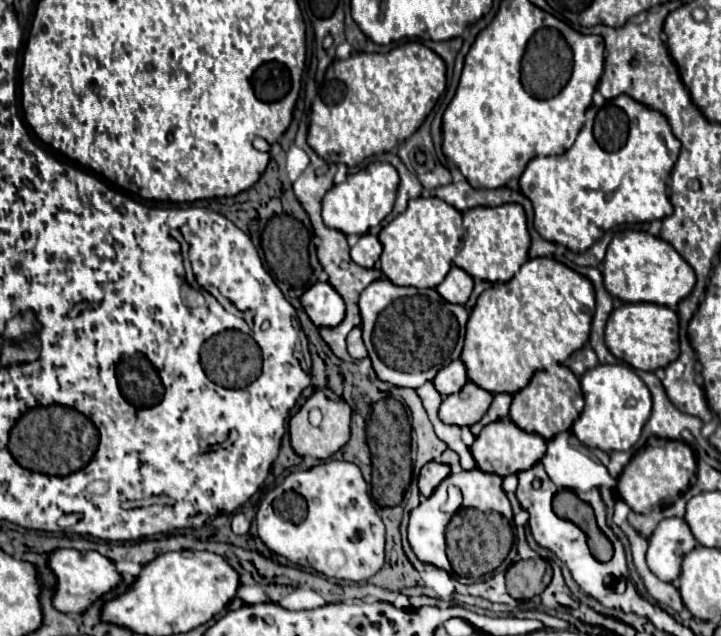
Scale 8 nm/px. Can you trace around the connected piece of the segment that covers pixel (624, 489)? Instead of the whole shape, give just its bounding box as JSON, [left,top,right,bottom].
[619,441,695,513]

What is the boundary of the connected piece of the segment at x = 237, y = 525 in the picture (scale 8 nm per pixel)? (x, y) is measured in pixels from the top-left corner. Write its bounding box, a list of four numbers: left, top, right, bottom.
[233,513,251,535]

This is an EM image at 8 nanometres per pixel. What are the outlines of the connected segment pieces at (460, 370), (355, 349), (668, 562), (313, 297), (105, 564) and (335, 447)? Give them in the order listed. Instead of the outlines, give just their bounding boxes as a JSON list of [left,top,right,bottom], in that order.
[[433,361,469,397],[347,327,367,359],[647,519,697,581],[301,283,345,327],[49,549,123,613],[289,387,351,459]]

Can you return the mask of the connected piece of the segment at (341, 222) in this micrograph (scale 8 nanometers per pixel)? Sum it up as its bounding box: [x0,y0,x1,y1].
[323,163,399,235]

